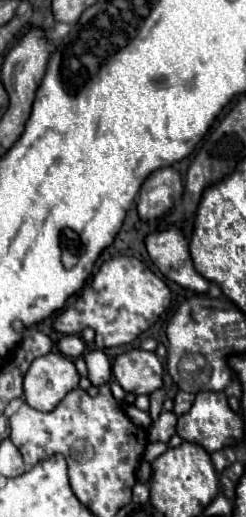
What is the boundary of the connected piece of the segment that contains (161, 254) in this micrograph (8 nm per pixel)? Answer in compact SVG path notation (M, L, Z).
M169 224L163 230L151 232L145 236L145 246L153 264L169 280L199 294L205 294L209 290L211 282L195 270L189 256L189 242L181 228Z

